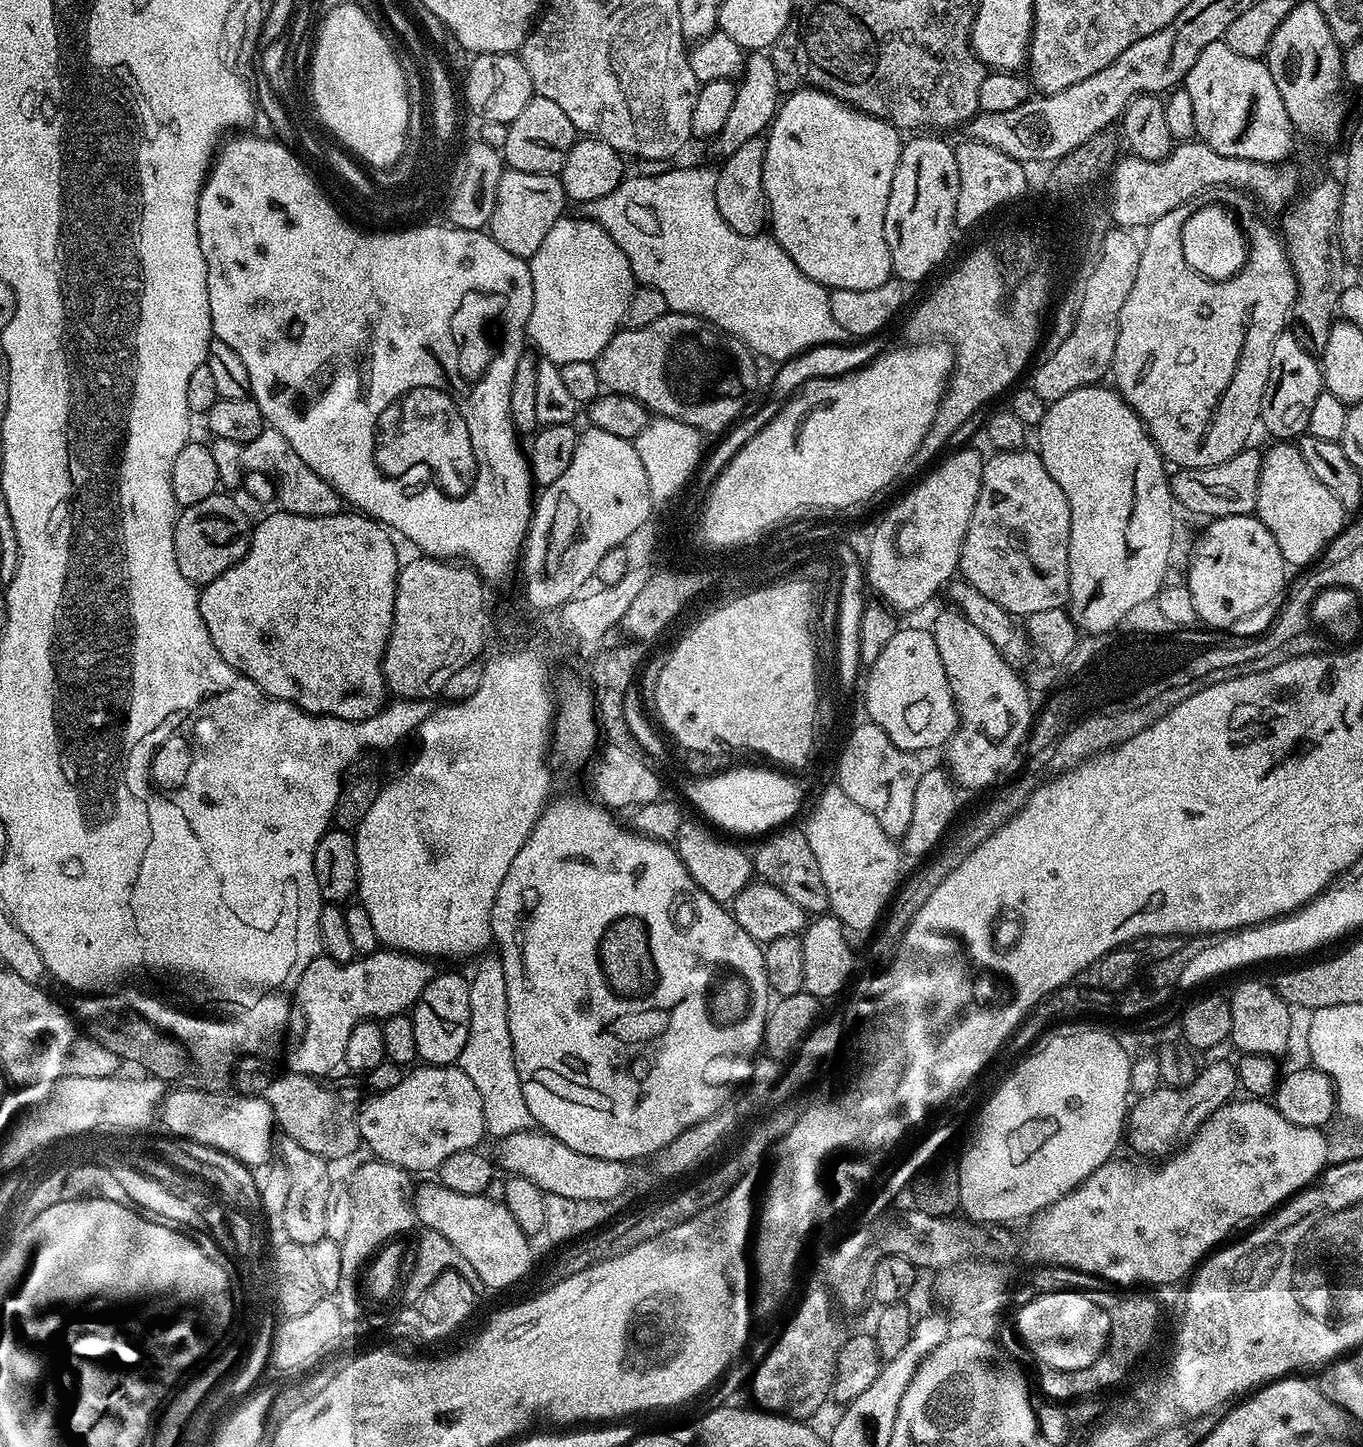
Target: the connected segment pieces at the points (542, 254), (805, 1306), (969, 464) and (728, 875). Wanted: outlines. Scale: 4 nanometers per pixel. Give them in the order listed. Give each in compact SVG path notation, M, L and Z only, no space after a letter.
M565 214L560 217L558 222L554 222L550 234L546 234L546 238L542 238L542 246L538 246L538 250L528 260L528 269L532 275L532 285L534 286L534 302L530 310L526 336L530 341L531 347L533 344L533 346L537 348L535 351L539 353L543 359L553 360L555 364L559 365L565 364L566 362L595 361L597 354L606 346L606 342L610 342L610 338L613 334L625 323L628 304L632 301L632 293L634 291L632 267L626 258L626 254L622 254L622 250L614 242L614 238L610 238L610 234L608 234L600 224L596 223L595 220L581 218L579 215L577 216L578 217Z
M818 1286L805 1294L804 1301L797 1306L780 1337L777 1335L773 1339L772 1348L751 1373L752 1396L763 1411L804 1422L812 1418L808 1416L814 1415L824 1403L829 1403L838 1354L846 1339L839 1315L833 1297L823 1287Z
M972 448L950 453L873 527L866 584L889 609L912 612L957 575L962 542L982 486L984 461L985 457Z
M686 818L682 826L678 826L674 847L682 858L682 866L686 866L690 878L694 878L694 882L702 886L702 890L706 890L710 898L714 898L722 905L727 905L745 886L753 883L753 857L749 853L747 856L738 845L731 844L728 840L719 840L714 834L716 832L707 823L696 820Z

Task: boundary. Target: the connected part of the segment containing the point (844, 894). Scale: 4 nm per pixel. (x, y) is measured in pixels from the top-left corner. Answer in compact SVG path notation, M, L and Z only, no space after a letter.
M829 783L829 788L820 792L808 821L802 824L806 834L806 842L810 842L810 850L814 858L818 858L818 870L822 870L822 882L826 882L826 894L831 915L839 918L849 933L868 932L881 923L890 901L896 895L896 889L902 883L900 876L900 860L902 861L902 848L893 837L878 826L878 822L867 810L856 803L843 792L839 784Z

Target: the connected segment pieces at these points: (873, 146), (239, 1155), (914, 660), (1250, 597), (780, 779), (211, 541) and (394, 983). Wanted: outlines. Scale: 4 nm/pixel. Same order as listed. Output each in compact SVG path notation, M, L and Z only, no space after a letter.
M799 88L797 92L789 92L783 97L782 103L776 109L776 117L766 133L764 146L764 169L762 182L764 183L764 199L768 202L768 215L770 217L770 232L777 242L790 254L794 266L806 274L823 288L842 290L874 290L874 286L882 286L893 275L890 250L886 246L884 223L886 222L886 202L890 198L890 186L894 182L894 170L898 166L900 149L902 147L901 133L892 124L879 120L851 104L844 104L834 98L829 92L821 92L818 88Z
M200 1088L169 1091L160 1105L159 1123L164 1123L173 1132L173 1137L217 1148L232 1155L238 1162L248 1165L252 1170L267 1165L274 1156L274 1121L272 1108L268 1103L260 1096L251 1094L227 1096L229 1093L224 1090L207 1091L203 1092Z
M901 627L867 672L868 681L864 684L867 719L877 724L894 746L924 754L927 748L943 749L947 745L958 727L956 699L952 697L942 658L938 658L938 646L927 627Z
M1255 514L1217 516L1205 524L1204 533L1199 533L1192 546L1187 586L1199 623L1228 630L1234 622L1275 601L1285 591L1286 565L1274 534Z
M733 766L711 776L695 777L687 781L684 794L698 808L701 813L698 814L706 816L704 818L715 827L720 826L736 834L765 835L793 821L790 819L797 814L806 796L807 780L774 768L768 770L743 766Z
M217 490L210 498L202 498L194 506L183 509L173 524L174 558L182 578L190 583L203 586L214 582L218 574L230 570L244 557L252 541L253 525L248 524L248 516L236 505L232 494Z
M377 950L371 952L368 956L353 958L353 960L346 962L345 964L339 964L334 958L330 958L323 954L316 956L314 962L310 962L310 966L306 966L306 970L302 970L302 978L298 978L298 986L292 992L292 1009L288 1011L288 1027L286 1029L286 1044L288 1040L288 1049L284 1052L284 1060L288 1063L285 1064L287 1071L324 1078L324 1075L326 1075L327 1072L334 1071L336 1067L339 1069L344 1063L346 1042L350 1042L350 1034L354 1034L354 1026L358 1026L363 1020L383 1022L387 1020L389 1016L399 1016L407 1013L422 994L422 990L426 990L426 986L431 982L434 975L432 964L433 961L431 959L422 956L414 956L411 952L398 952L395 950Z

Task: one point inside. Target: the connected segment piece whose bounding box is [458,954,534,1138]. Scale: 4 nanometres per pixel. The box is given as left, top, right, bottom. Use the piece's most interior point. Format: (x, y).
(487, 1059)

